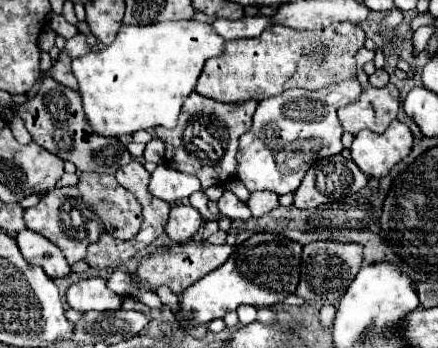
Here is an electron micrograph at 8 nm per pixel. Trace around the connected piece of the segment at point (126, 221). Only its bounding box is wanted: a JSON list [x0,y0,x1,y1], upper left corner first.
[77,173,141,239]

